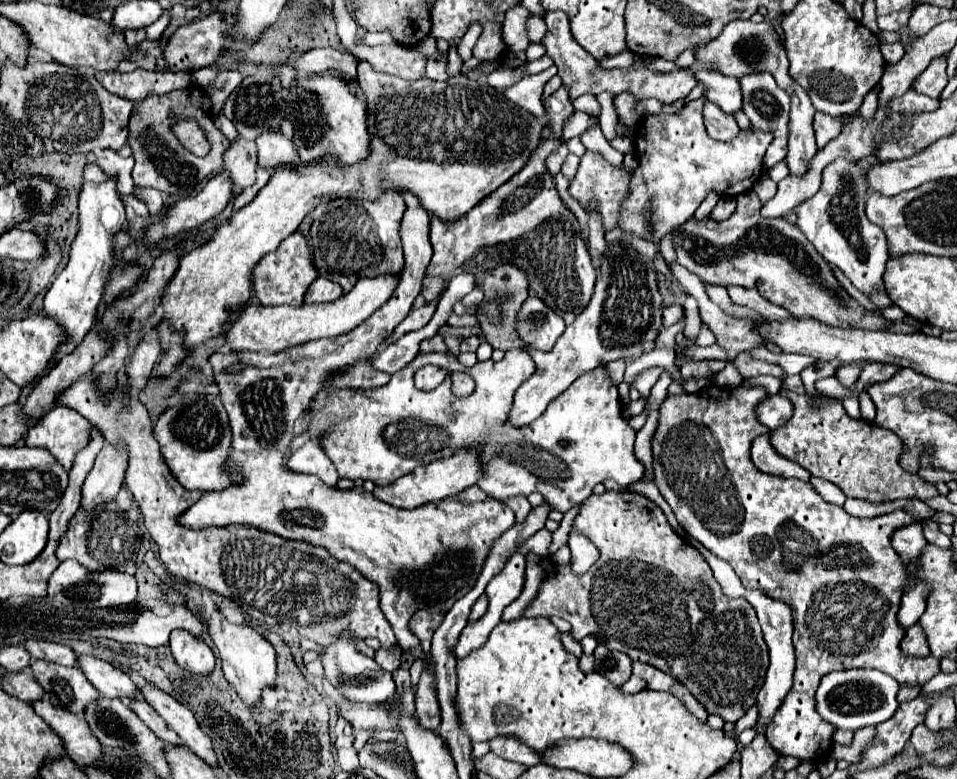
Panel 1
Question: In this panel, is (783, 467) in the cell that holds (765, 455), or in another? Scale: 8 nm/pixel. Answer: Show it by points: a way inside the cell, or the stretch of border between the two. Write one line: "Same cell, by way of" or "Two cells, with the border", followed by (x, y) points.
Same cell, by way of (774, 463)

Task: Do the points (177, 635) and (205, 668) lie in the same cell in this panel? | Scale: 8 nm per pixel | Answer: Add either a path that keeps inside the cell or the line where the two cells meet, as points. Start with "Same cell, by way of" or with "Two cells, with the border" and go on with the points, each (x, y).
Same cell, by way of (191, 642), (202, 665)

